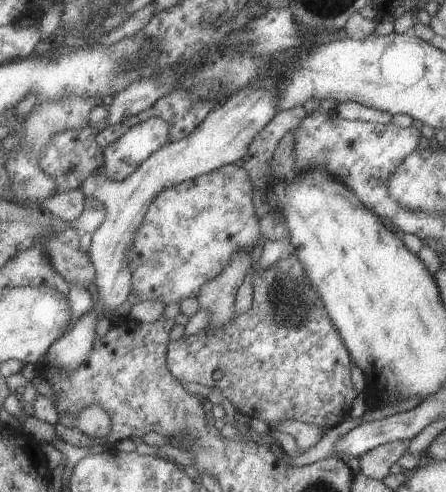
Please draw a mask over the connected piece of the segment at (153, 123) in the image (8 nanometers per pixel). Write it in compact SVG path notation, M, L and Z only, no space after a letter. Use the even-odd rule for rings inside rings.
M151 118L133 126L129 133L123 135L110 146L98 149L104 153L104 164L96 171L97 174L108 175L111 179L125 181L131 177L154 153L167 147L172 141L172 125L165 118Z

